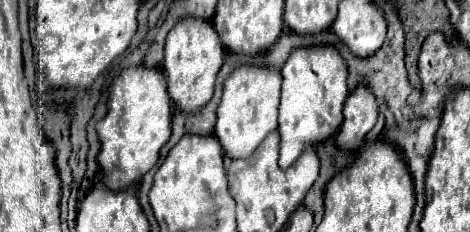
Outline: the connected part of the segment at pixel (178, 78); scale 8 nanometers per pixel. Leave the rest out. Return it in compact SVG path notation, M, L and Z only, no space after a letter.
M182 19L170 31L170 35L166 37L162 71L166 75L170 99L174 101L174 105L180 111L196 113L196 111L200 111L200 107L204 107L212 99L214 83L216 83L216 75L222 67L222 59L224 59L224 45L220 43L210 21Z

